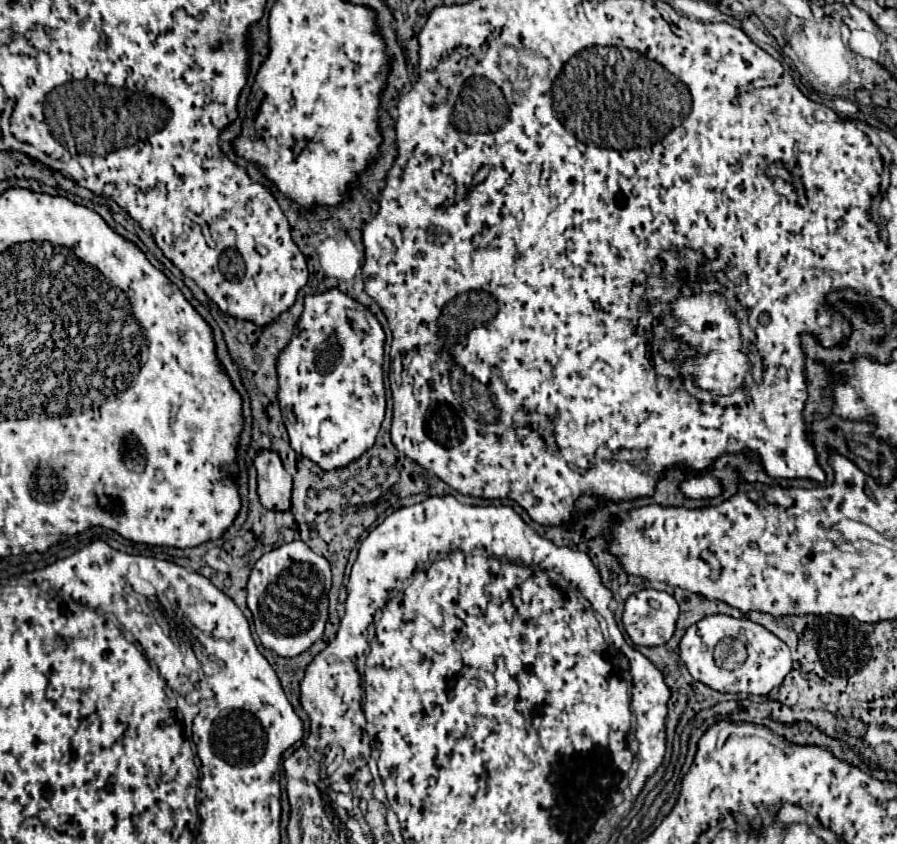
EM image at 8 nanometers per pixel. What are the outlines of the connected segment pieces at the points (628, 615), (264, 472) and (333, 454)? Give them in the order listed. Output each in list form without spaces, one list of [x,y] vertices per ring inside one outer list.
[[[641,589],[625,603],[623,627],[635,645],[657,647],[673,637],[677,617],[679,605],[671,595],[657,589]]]
[[[259,449],[253,459],[257,469],[259,501],[269,511],[289,511],[293,479],[285,471],[281,457],[271,449]]]
[[[339,289],[307,295],[303,315],[295,327],[297,331],[277,357],[277,399],[281,405],[281,415],[289,433],[291,447],[299,455],[317,463],[323,471],[343,469],[349,463],[357,461],[367,449],[371,449],[385,417],[385,385],[381,367],[385,333],[377,319],[369,319],[369,331],[355,331],[347,319],[347,309],[357,307],[359,303]]]

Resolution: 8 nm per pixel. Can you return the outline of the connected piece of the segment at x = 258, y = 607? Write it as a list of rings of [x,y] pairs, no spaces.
[[[291,541],[269,553],[265,553],[253,567],[247,583],[247,605],[253,613],[255,631],[261,645],[275,651],[279,657],[295,657],[307,651],[313,643],[323,637],[329,619],[329,591],[331,591],[331,567],[323,555],[311,551],[303,541]]]

